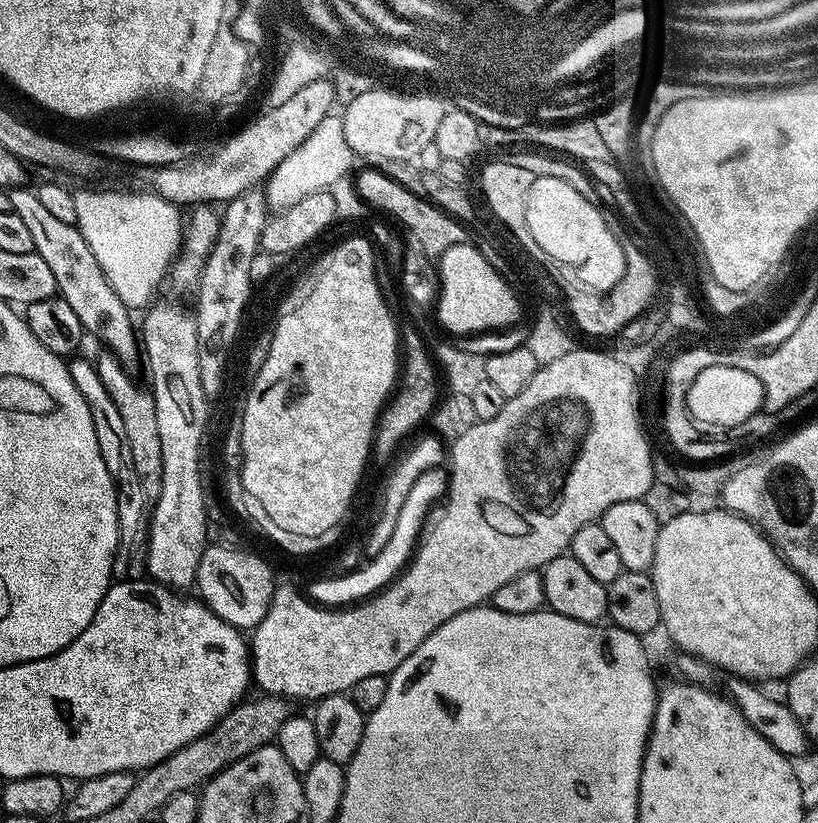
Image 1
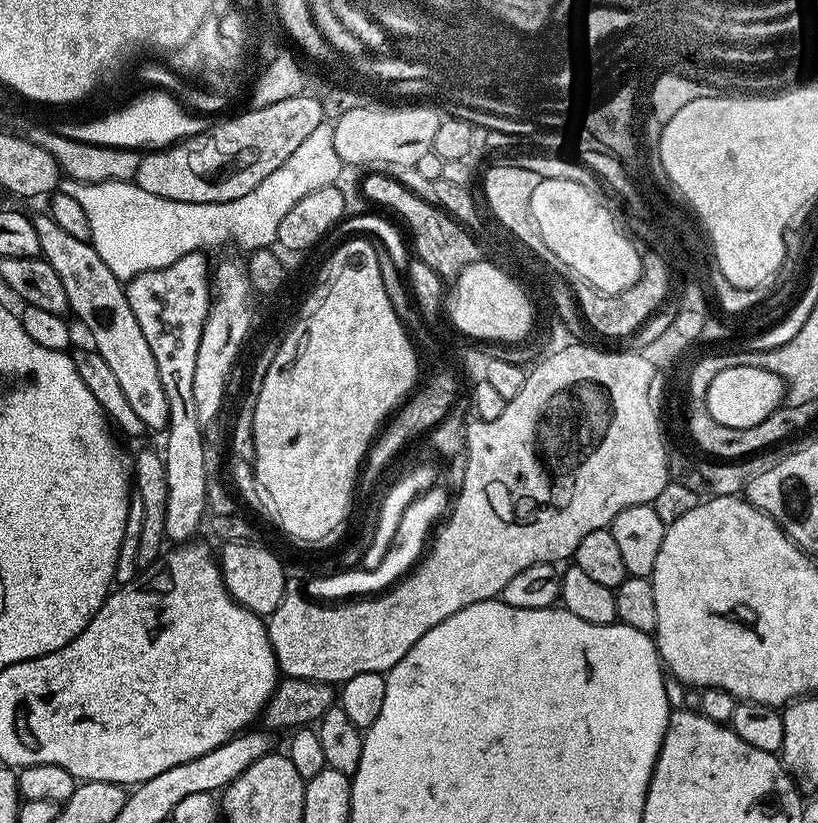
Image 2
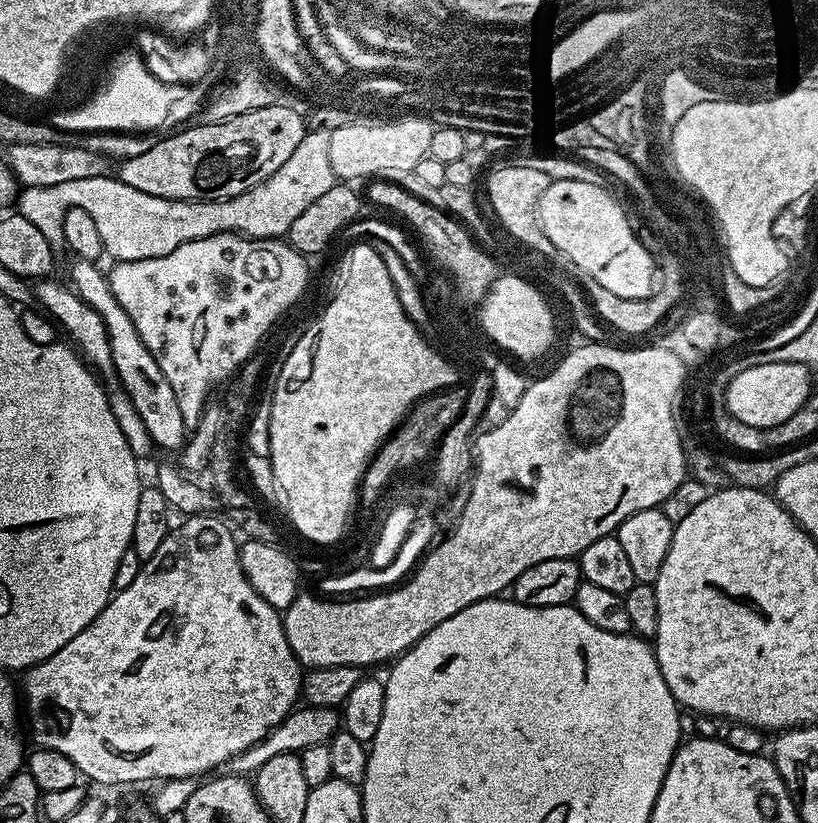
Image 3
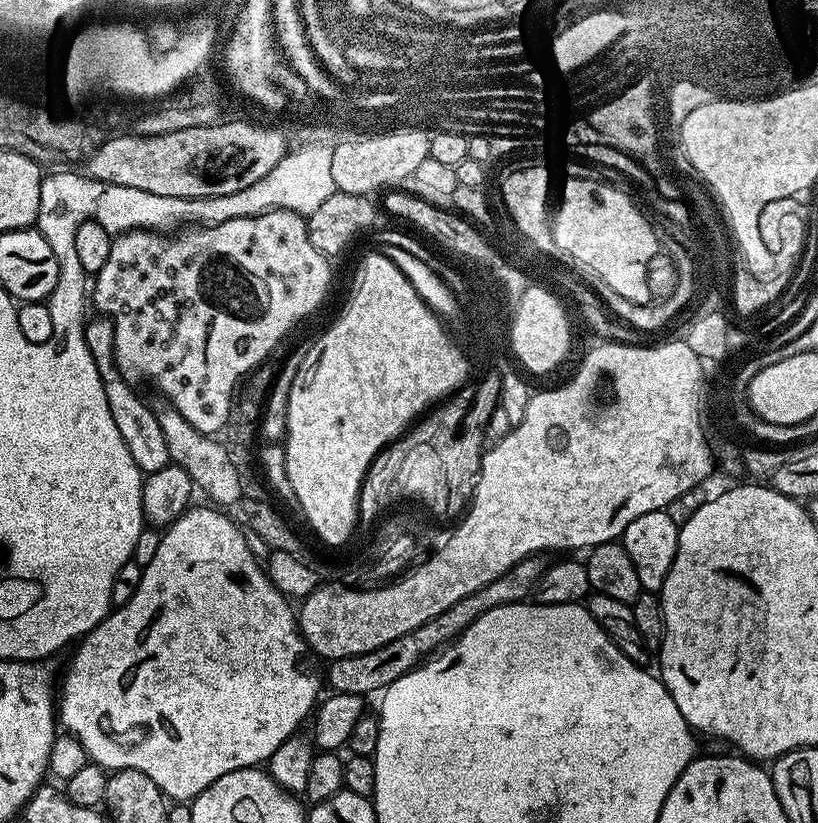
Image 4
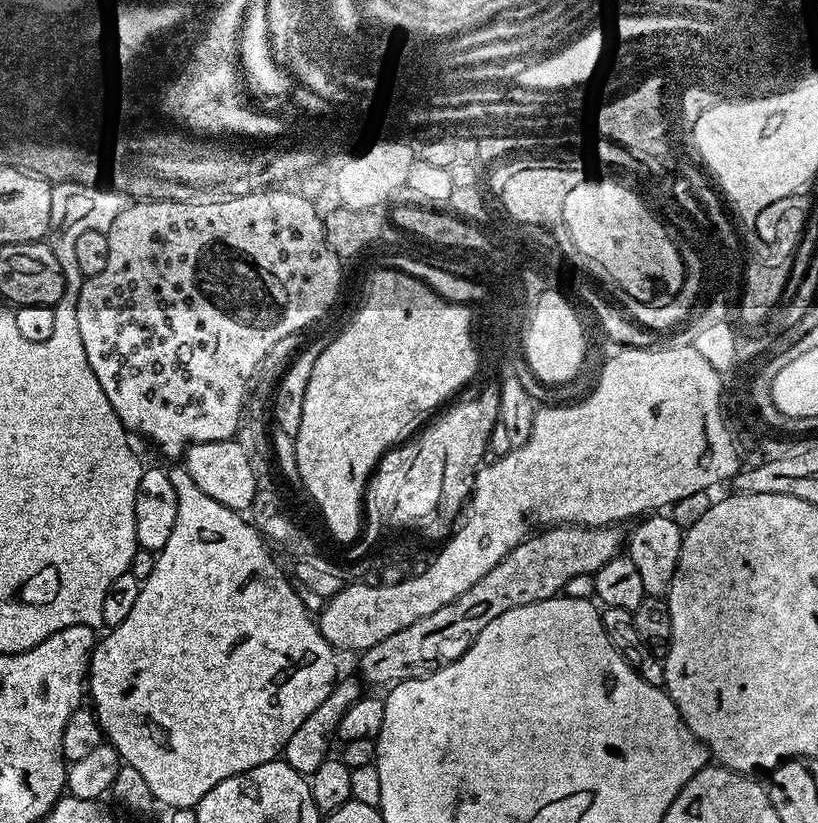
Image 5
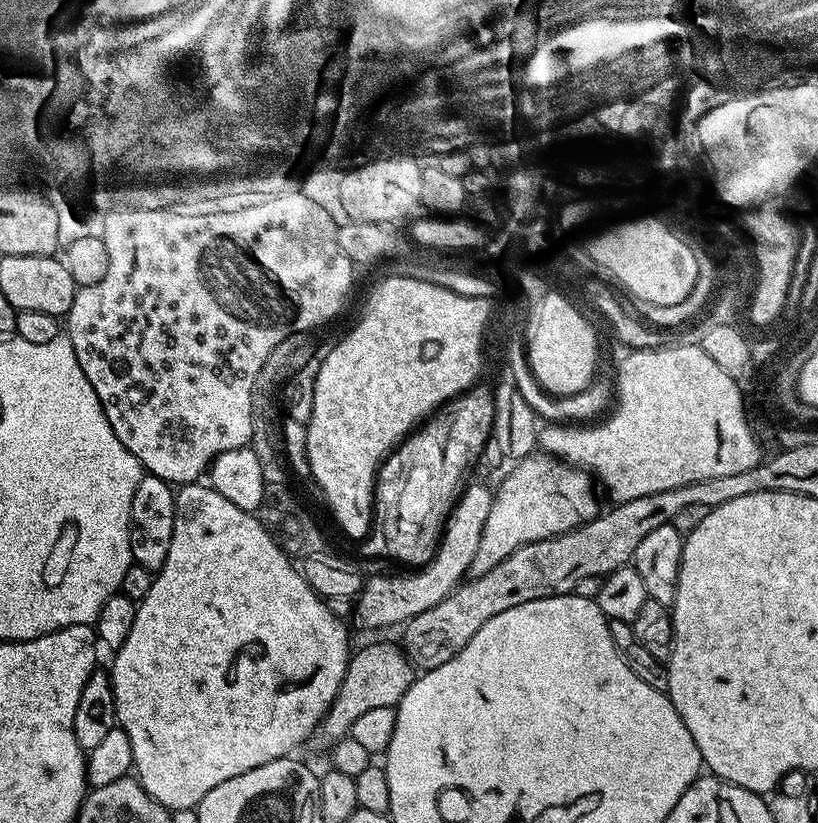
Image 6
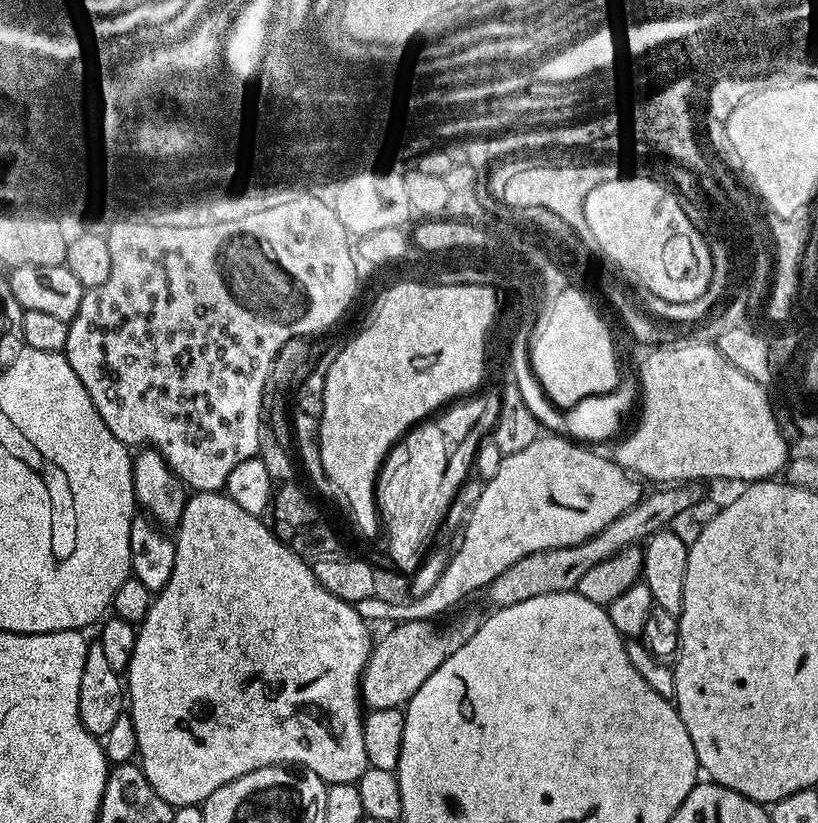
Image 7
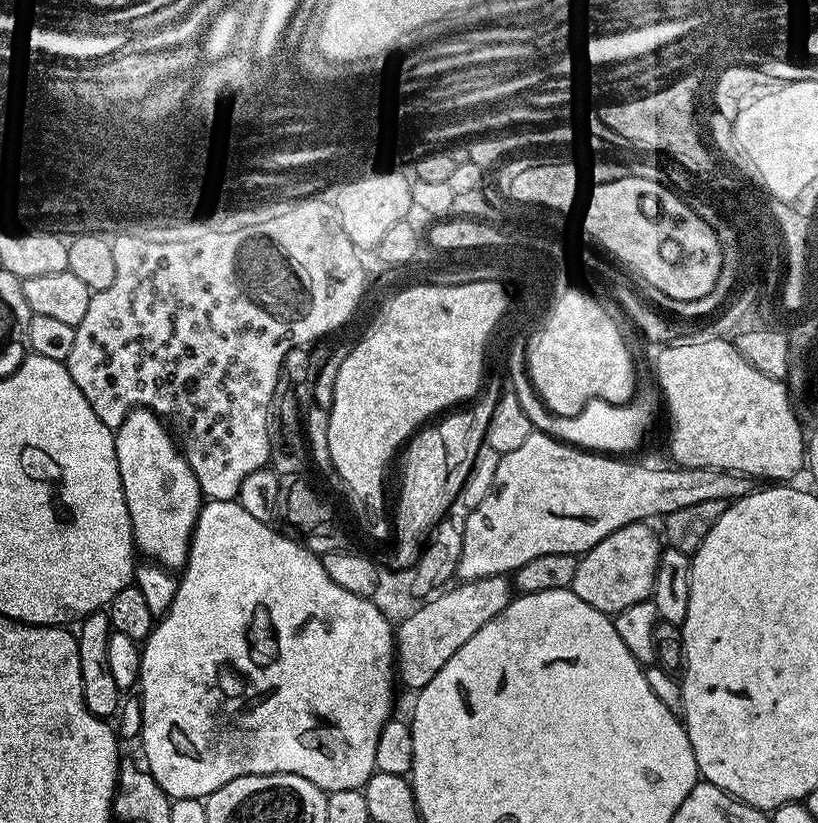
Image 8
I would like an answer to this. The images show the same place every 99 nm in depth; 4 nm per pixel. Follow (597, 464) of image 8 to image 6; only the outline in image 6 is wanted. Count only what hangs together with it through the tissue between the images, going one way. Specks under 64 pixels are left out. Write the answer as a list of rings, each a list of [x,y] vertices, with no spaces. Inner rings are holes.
[[[547,454],[530,455],[525,460],[515,461],[509,468],[512,469],[505,474],[500,489],[495,489],[492,497],[478,550],[468,567],[469,577],[486,574],[486,570],[494,570],[502,558],[510,558],[514,550],[530,542],[569,532],[598,514],[596,492],[592,489],[594,480],[583,468],[565,464]]]

